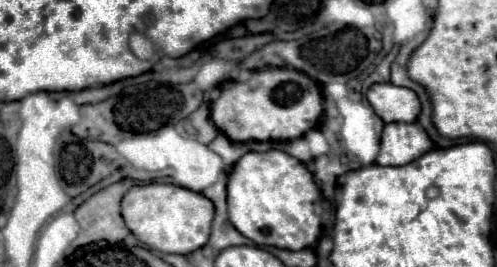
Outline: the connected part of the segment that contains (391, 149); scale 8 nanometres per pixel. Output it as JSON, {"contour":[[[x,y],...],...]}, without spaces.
{"contour":[[[417,122],[385,124],[381,134],[381,150],[377,156],[377,164],[405,166],[407,162],[421,158],[431,148],[433,148],[431,138]]]}

